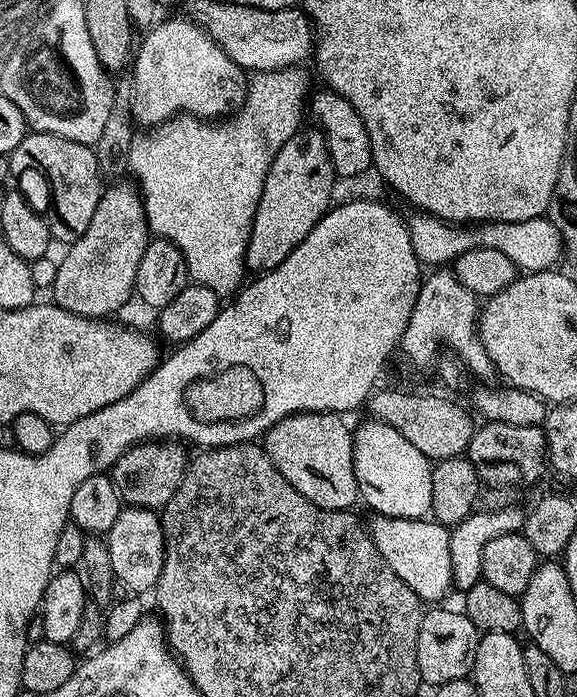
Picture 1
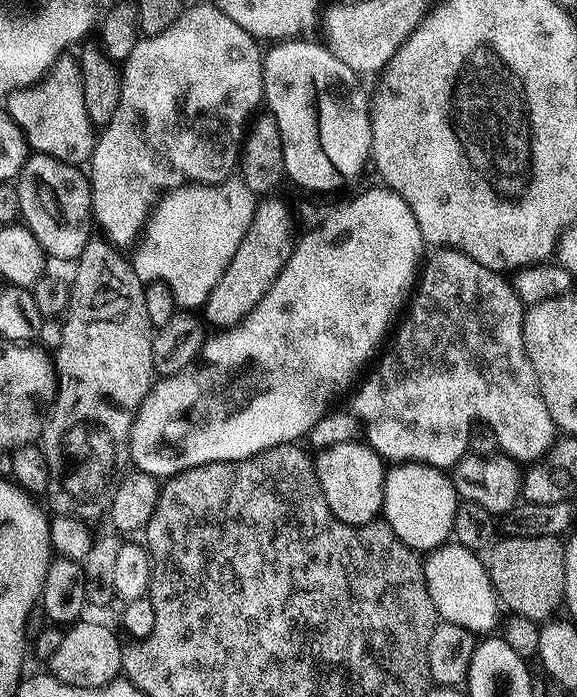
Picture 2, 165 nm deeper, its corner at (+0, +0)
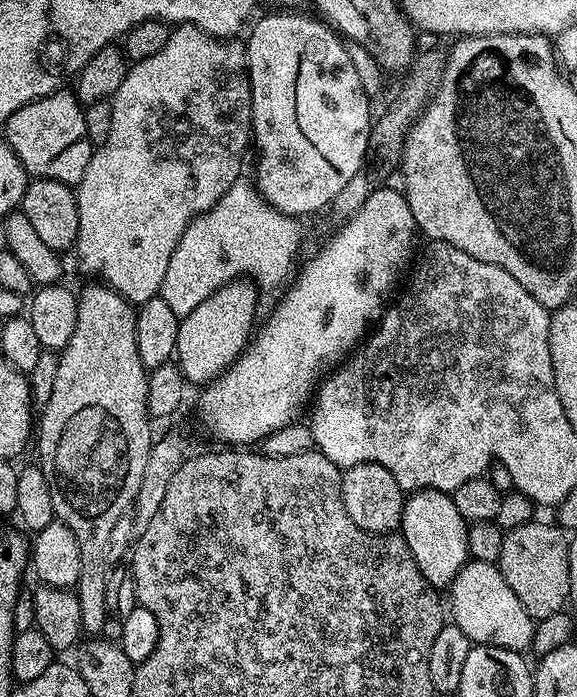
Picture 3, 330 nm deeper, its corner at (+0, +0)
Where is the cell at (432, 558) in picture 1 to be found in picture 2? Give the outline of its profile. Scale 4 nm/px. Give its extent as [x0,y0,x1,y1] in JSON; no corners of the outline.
[423,542,498,634]

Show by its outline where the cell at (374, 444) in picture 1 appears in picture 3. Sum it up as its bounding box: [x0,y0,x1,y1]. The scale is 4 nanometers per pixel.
[398,488,470,586]

